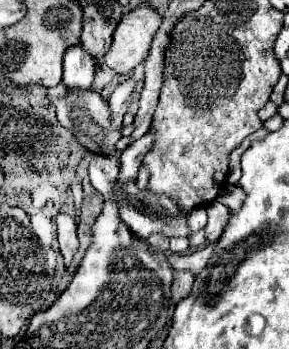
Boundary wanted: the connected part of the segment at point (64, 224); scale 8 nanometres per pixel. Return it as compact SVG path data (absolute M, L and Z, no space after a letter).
M59 213L59 215L57 215L57 233L59 233L61 255L63 255L63 259L65 259L65 265L69 265L73 253L75 253L77 247L79 247L77 227L75 227L75 221L71 219L69 213Z

